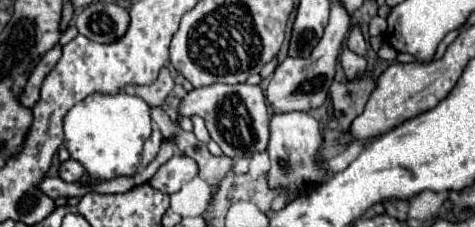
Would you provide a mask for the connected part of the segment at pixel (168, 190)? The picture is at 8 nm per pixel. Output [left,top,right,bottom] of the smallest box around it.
[148,154,198,194]

